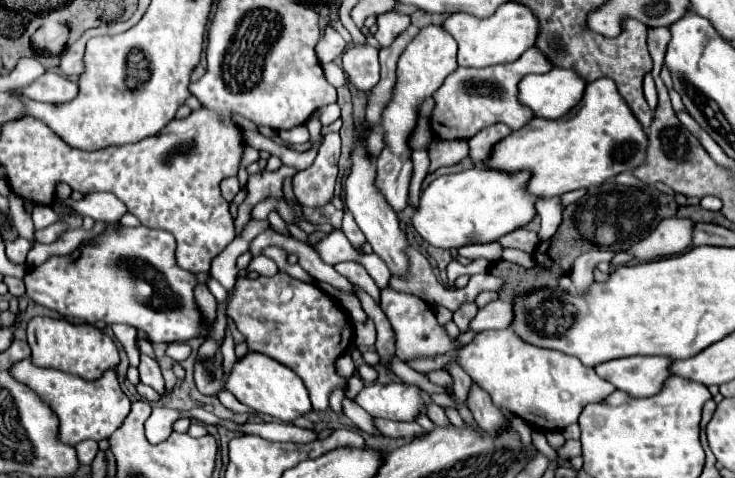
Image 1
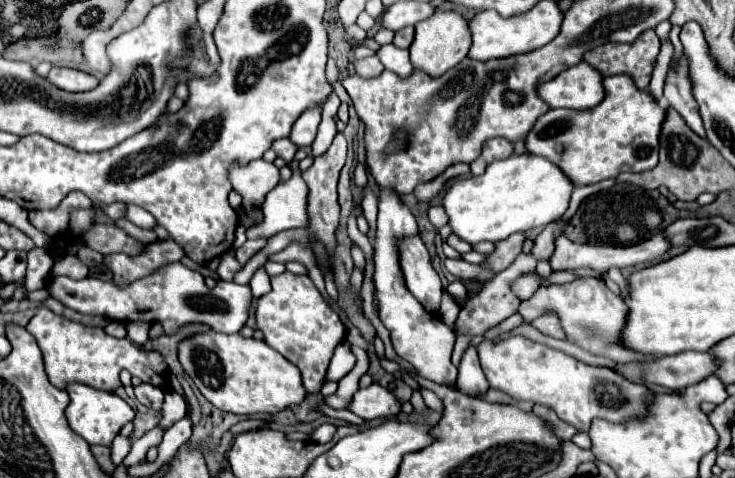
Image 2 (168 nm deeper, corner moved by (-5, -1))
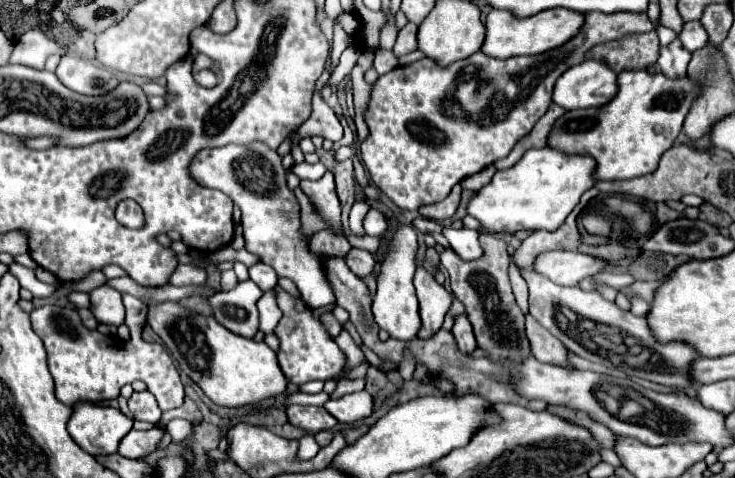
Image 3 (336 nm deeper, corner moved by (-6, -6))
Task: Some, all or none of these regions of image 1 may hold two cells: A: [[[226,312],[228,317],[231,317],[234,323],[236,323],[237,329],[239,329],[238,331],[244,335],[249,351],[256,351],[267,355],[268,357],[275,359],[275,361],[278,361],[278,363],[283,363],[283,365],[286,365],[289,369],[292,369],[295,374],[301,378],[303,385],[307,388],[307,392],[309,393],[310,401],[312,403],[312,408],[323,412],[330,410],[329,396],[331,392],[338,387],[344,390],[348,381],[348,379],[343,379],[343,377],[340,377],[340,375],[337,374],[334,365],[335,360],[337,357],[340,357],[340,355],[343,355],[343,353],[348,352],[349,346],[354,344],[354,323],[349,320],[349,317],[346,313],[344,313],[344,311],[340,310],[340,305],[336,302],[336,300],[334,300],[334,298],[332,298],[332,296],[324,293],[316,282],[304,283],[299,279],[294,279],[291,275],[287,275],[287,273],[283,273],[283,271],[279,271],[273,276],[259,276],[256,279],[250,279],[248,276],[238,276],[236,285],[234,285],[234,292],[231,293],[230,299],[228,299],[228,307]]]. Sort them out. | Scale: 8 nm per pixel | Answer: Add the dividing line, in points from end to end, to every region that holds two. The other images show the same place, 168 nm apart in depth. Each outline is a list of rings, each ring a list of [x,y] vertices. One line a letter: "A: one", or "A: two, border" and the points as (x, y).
A: one

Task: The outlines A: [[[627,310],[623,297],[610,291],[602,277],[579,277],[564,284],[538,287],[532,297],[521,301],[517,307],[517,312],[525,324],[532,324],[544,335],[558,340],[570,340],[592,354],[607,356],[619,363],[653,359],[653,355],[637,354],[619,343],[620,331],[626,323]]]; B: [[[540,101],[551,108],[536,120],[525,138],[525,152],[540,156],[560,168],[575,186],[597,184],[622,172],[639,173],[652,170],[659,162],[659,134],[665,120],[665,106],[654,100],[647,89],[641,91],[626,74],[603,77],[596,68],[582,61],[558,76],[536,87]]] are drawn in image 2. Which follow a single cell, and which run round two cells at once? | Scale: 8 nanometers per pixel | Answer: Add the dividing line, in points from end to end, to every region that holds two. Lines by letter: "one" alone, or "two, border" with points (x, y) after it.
A: two, border (529, 323), (540, 314), (551, 310), (557, 316), (567, 338)
B: two, border (603, 77), (601, 82), (603, 97), (595, 105), (585, 109), (551, 109)

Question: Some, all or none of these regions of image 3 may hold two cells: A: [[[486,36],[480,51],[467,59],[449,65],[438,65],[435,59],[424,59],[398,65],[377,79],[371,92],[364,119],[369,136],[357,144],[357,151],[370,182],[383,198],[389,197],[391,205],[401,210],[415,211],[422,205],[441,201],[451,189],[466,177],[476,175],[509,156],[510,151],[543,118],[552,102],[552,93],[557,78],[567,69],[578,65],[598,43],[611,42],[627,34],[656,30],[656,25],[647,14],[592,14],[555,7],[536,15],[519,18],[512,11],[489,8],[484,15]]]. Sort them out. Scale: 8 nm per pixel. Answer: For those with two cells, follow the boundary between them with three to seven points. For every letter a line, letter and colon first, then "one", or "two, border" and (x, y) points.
A: two, border (585, 14), (580, 31), (563, 45), (551, 50), (506, 58), (480, 51)

